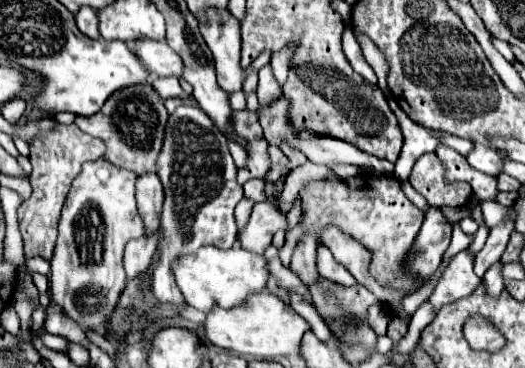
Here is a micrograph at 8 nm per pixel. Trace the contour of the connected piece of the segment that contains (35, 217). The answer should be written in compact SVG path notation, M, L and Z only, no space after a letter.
M59 125L33 139L31 143L31 165L33 165L33 173L31 173L31 201L23 201L19 205L19 231L23 235L23 243L25 243L25 255L41 255L43 259L51 261L53 257L53 249L55 249L55 241L57 241L57 223L59 223L59 215L61 215L61 207L65 203L65 197L71 189L73 179L81 173L81 165L87 161L95 161L105 153L105 145L103 141L83 133L79 127L75 125Z

